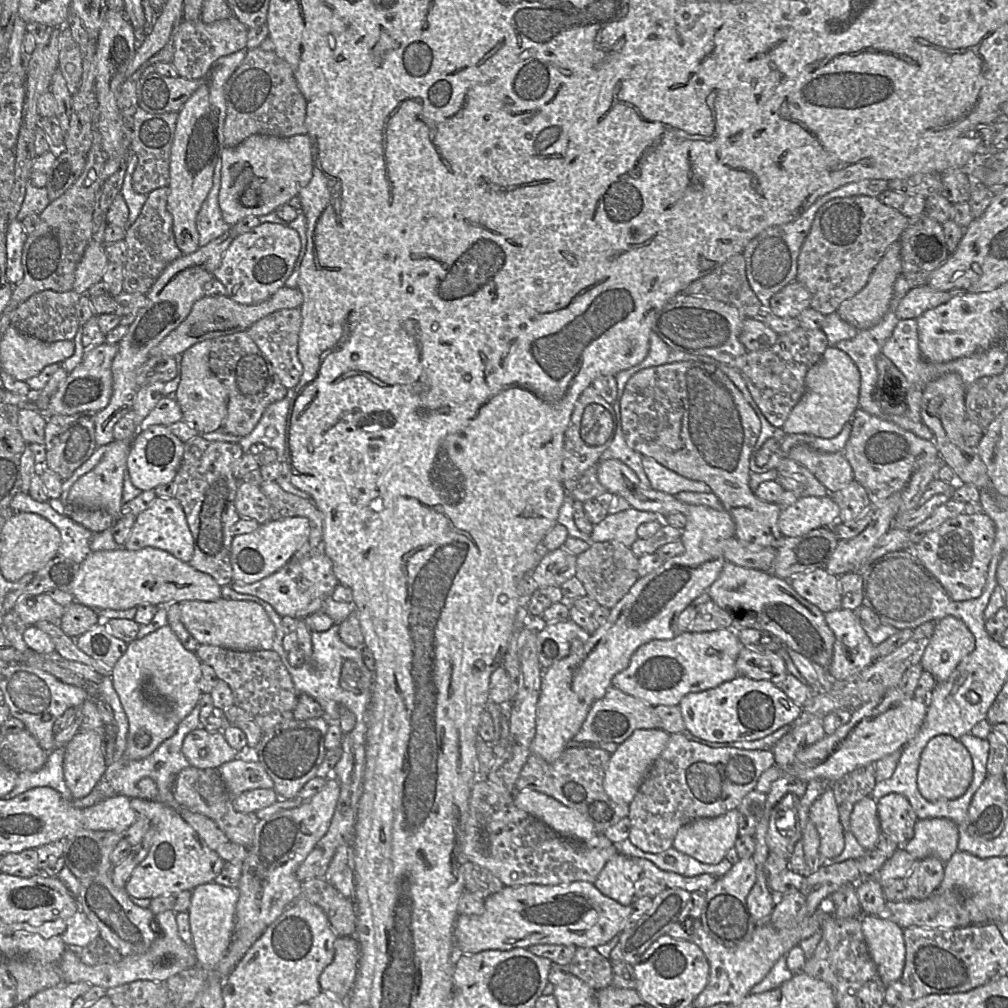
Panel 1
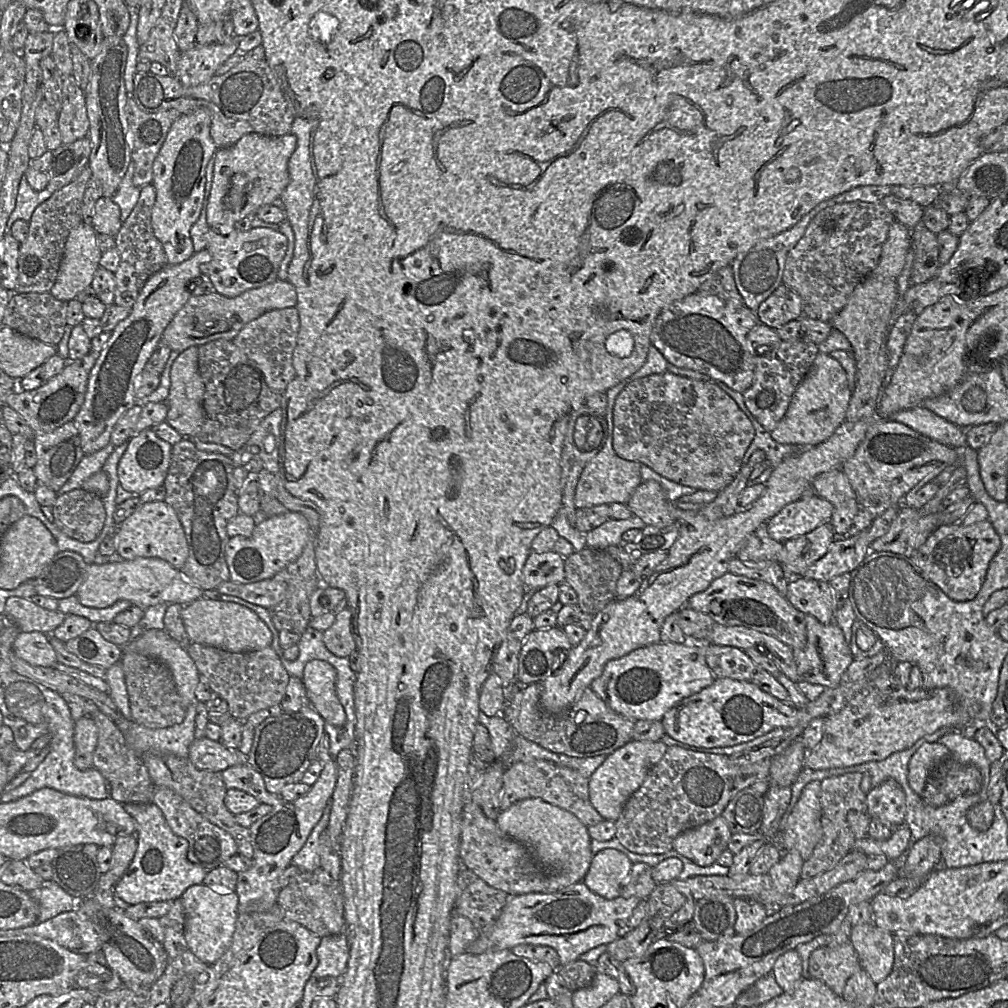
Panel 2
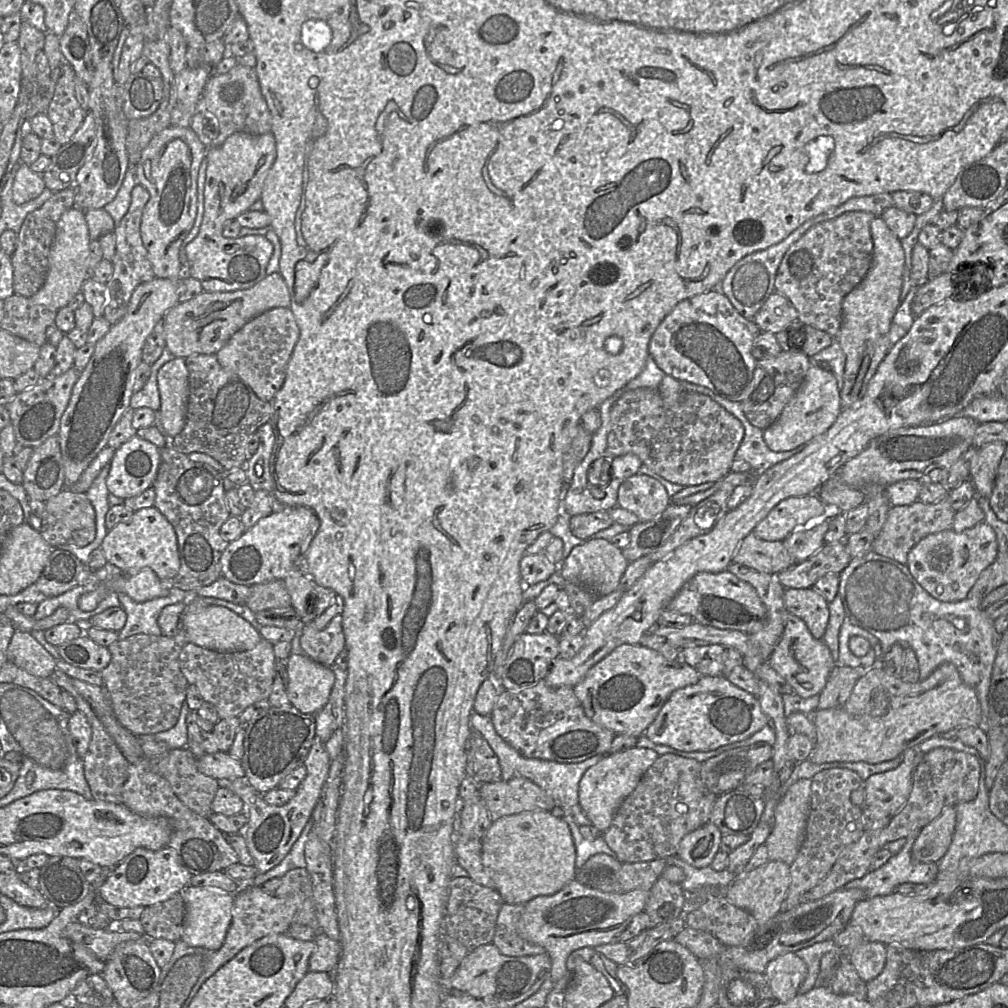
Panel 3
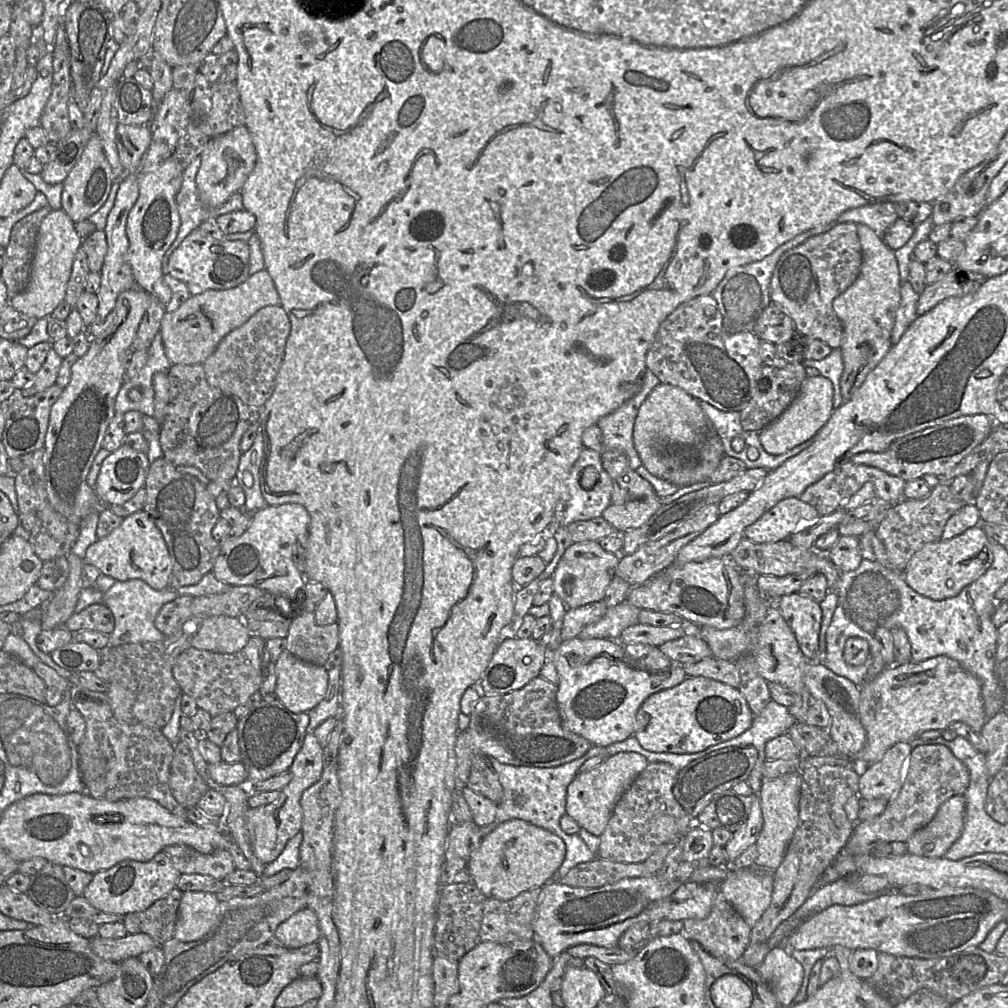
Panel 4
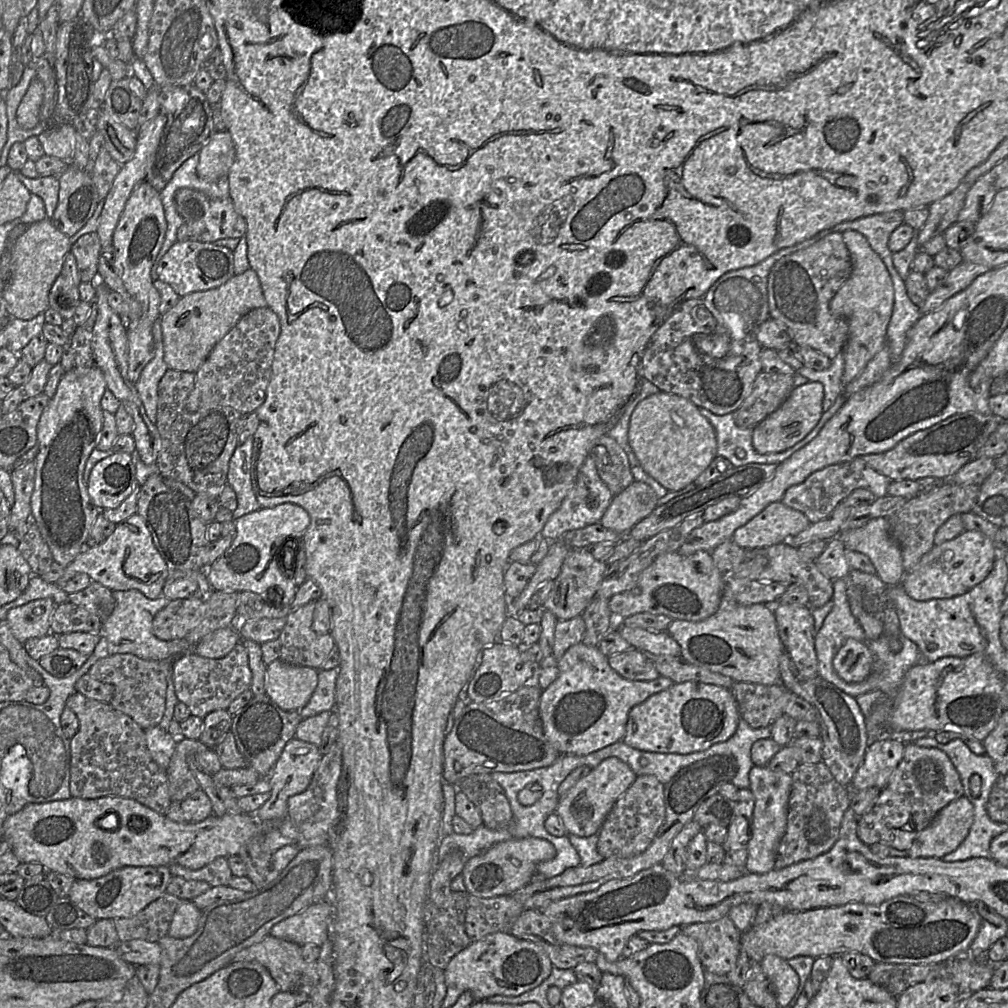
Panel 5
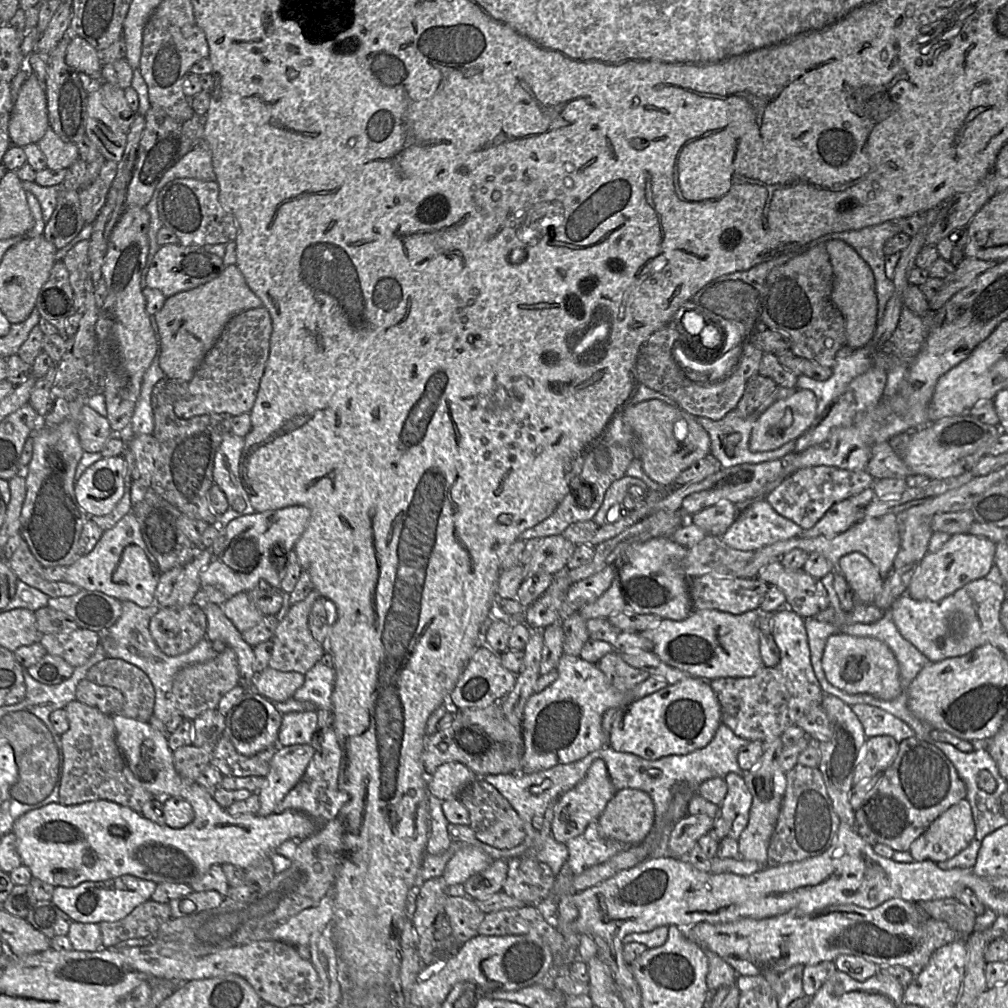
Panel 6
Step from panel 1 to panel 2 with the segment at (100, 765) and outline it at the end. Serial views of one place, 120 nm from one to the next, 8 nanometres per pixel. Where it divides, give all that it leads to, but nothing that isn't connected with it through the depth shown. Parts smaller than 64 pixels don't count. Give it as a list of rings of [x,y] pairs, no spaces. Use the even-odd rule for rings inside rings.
[[[89,716],[74,722],[74,765],[79,770],[93,768],[93,755],[98,740],[98,729]]]

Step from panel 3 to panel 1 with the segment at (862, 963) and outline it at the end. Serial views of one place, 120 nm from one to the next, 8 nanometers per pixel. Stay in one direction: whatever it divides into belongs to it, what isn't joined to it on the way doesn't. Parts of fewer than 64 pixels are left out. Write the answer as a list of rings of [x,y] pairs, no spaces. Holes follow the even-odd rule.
[[[877,915],[860,916],[862,931],[879,980],[884,985],[897,981],[905,964],[903,928],[896,922]]]

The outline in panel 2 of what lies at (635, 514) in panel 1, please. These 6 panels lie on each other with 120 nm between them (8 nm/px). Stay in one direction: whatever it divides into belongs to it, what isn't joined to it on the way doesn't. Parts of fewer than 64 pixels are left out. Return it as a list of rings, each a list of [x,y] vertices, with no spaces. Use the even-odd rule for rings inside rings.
[[[632,515],[629,519],[612,519],[599,527],[584,534],[587,547],[606,549],[609,546],[622,546],[626,543],[622,541],[624,532],[630,529],[643,529],[646,524],[641,518]]]

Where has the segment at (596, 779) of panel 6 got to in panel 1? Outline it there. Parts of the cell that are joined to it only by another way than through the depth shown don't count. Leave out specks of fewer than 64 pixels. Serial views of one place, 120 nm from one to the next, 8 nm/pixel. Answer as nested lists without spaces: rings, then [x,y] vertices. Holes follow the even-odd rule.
[[[638,729],[611,754],[605,771],[603,788],[615,803],[630,804],[632,802],[651,766],[665,748],[668,740],[669,734],[662,729]]]

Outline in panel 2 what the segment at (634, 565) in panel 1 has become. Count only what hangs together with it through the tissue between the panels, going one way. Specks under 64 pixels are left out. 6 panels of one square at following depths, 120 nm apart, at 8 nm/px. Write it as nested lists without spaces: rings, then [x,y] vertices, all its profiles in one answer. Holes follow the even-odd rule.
[[[585,547],[565,559],[564,571],[564,582],[571,586],[578,596],[577,606],[582,613],[594,616],[616,599],[617,581],[624,568],[604,549]]]

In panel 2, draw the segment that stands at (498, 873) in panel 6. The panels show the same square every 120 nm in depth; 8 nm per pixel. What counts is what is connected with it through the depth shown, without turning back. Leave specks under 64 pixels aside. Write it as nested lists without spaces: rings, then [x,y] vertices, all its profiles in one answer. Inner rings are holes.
[[[529,798],[501,811],[495,821],[504,834],[523,844],[543,867],[549,869],[560,890],[584,879],[594,855],[592,839],[588,827],[571,812],[540,798]]]

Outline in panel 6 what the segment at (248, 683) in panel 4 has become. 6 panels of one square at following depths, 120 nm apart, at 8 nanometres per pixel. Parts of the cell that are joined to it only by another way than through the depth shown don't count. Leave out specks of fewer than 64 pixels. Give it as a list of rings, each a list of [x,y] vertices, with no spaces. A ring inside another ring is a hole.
[[[226,647],[216,657],[202,663],[190,664],[176,673],[172,686],[173,703],[185,720],[193,721],[204,711],[217,709],[221,698],[237,685],[239,685],[237,657],[231,648]]]

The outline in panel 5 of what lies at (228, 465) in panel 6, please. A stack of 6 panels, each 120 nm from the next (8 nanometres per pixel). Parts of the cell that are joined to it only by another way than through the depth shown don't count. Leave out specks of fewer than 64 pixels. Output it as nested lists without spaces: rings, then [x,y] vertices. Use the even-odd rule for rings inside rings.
[[[249,437],[237,446],[229,462],[227,484],[233,488],[237,496],[237,508],[232,513],[233,521],[261,508],[251,482],[252,453],[253,437]]]

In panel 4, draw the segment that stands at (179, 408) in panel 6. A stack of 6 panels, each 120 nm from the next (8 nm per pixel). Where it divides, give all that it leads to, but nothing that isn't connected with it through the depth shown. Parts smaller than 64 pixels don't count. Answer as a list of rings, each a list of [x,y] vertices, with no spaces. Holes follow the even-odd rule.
[[[281,305],[261,308],[244,324],[228,333],[202,364],[209,385],[224,393],[237,396],[248,406],[263,407],[274,391],[277,373],[284,358],[290,331],[290,319]]]

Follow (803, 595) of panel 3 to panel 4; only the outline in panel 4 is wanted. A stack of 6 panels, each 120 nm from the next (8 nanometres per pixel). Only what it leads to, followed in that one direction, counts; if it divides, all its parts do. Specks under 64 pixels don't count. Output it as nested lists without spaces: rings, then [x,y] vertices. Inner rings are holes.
[[[797,592],[781,597],[776,606],[793,631],[804,656],[810,662],[817,661],[822,621],[820,604]]]

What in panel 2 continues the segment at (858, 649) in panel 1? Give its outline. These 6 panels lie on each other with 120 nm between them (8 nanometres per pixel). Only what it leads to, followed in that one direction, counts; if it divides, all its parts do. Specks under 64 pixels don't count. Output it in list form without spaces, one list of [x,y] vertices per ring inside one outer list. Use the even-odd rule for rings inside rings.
[[[806,615],[805,621],[806,644],[801,650],[793,650],[800,679],[825,688],[835,688],[840,685],[842,674],[854,661],[849,644],[845,641],[843,631],[836,623],[822,624],[811,615]]]

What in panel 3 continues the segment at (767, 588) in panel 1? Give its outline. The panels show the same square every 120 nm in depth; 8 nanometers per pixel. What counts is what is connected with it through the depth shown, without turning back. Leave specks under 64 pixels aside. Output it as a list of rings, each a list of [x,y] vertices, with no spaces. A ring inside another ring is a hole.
[[[728,570],[719,573],[700,572],[692,577],[669,602],[668,610],[690,615],[694,622],[719,629],[755,634],[765,626],[766,607],[756,590]]]

